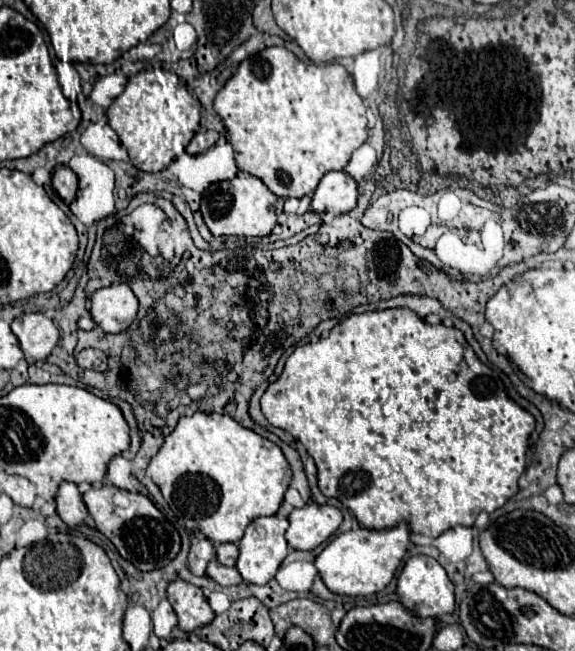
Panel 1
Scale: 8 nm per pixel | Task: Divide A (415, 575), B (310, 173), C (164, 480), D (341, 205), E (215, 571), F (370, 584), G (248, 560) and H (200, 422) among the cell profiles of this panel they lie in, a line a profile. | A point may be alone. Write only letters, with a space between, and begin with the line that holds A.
A
B
C H
D
E
F
G

